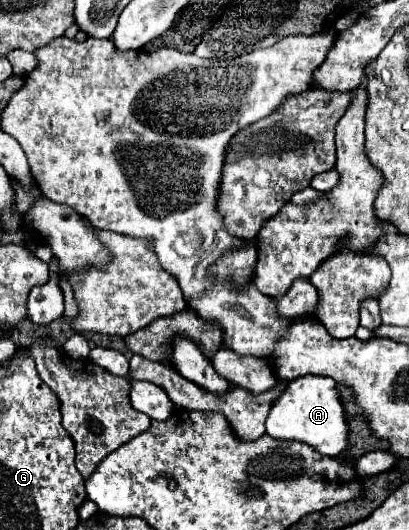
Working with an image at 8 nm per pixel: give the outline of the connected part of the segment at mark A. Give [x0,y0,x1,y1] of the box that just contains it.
[266,376,348,456]

